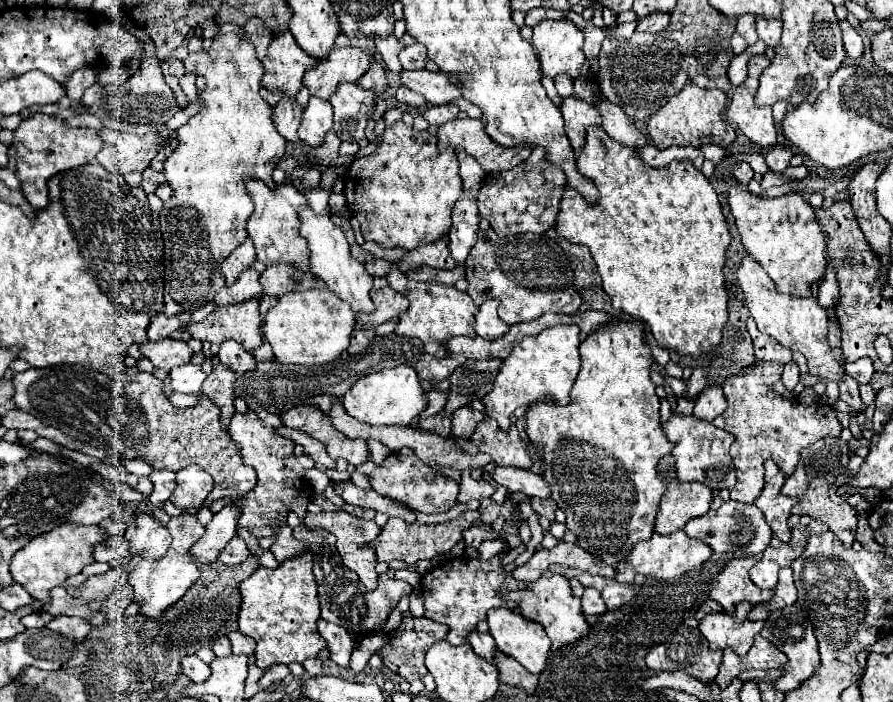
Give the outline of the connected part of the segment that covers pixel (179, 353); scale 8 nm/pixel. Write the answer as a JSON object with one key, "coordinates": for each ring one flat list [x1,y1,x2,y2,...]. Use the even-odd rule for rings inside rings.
{"coordinates":[[161,339,161,341,147,341,141,345,141,353,155,365,155,369,171,371,173,367,185,365,191,361,195,351,185,341,175,339]]}

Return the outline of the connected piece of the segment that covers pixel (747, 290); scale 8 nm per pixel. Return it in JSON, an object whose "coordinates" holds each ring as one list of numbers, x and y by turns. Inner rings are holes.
{"coordinates":[[747,253,741,255,741,263,737,267,737,283,745,295,749,313,753,315,761,333,775,337,781,345,785,345,791,351,801,351,807,357,811,375,819,375,821,379,831,379,831,381,839,381,843,377,843,369,829,353,829,343,825,339,827,313,823,307,819,307,817,297,813,293,803,297,791,297,791,295,779,293,775,289,775,283,763,271,763,267,755,263,755,259,747,257]]}

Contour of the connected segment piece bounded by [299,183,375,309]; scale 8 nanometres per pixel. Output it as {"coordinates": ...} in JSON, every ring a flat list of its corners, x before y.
{"coordinates":[[321,183,315,187,299,187,303,191,303,197,307,199,307,207,299,211,299,221,301,221,301,235,309,241,309,251,311,251,311,273,317,275,327,283,331,291,335,291,343,301,351,303,353,309,375,309,373,301,369,299,369,291,373,285,373,277,367,273,365,265,353,259,349,241,333,221,331,221,331,211,329,211,329,197,331,189,325,189]]}

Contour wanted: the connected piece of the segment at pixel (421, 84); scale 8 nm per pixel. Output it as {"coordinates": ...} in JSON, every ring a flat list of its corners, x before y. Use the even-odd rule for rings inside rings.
{"coordinates":[[429,69,401,71,401,85,413,89,415,93,421,93,431,105,443,105,463,97,459,83,453,81,449,73,443,71,429,71]]}

